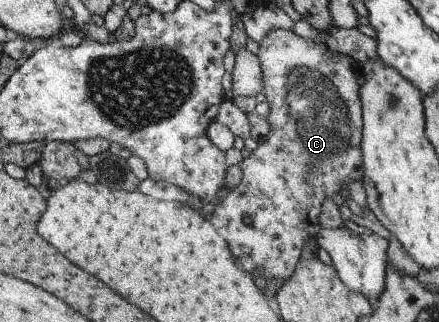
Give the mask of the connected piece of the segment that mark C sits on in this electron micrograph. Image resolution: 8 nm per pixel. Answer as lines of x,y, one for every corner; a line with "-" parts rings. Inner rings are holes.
275,28
269,30
258,43
258,52
256,56
260,61
260,68
262,73
262,86
265,94
265,102
269,106
269,113
267,114
266,122
269,124
270,132
259,143
258,147
253,150
247,158
244,158
238,163
240,170
242,170
242,178
240,182
236,182
236,186
230,188
227,194
224,194
222,200
218,202
213,212
214,227
218,230
220,238
228,238
228,246
232,246
232,258
238,260
238,264
244,270
258,270
264,272
267,279
279,278
285,281
295,269
301,248
303,244
310,238
311,235
318,232
319,214
321,211
321,204
325,198
332,198
333,195
338,194
339,184
344,182
348,184
349,180
360,179
362,176
362,159
360,150
361,141
361,102
359,99
358,85
355,81
355,64
350,64
350,60
346,60
344,56
334,51
332,44
329,43
315,43
311,40
304,40
296,36
291,30

